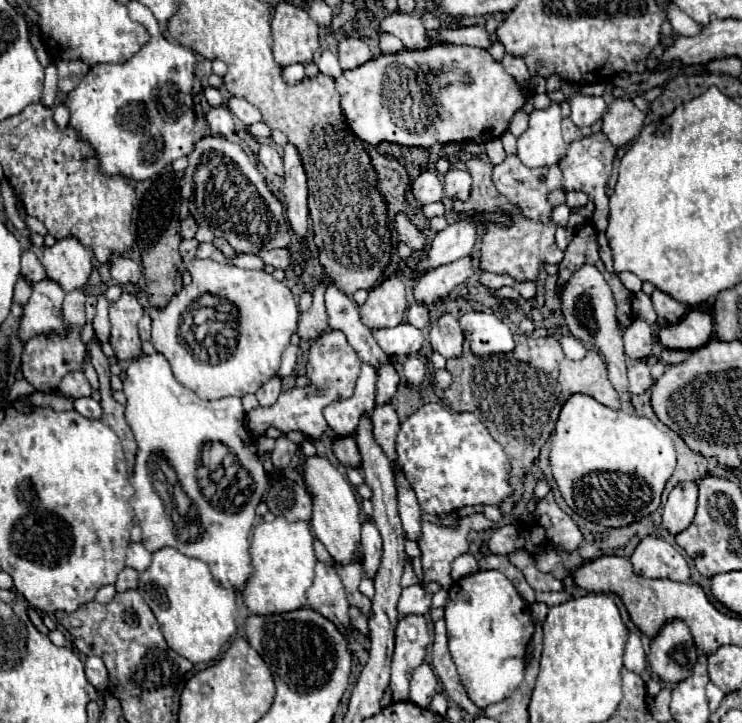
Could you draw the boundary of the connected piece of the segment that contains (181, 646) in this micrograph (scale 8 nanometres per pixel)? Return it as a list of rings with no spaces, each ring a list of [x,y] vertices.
[[[167,546],[153,554],[151,566],[139,574],[137,590],[153,610],[169,648],[193,664],[217,660],[237,632],[235,590],[221,586],[205,562],[189,558],[175,548]]]

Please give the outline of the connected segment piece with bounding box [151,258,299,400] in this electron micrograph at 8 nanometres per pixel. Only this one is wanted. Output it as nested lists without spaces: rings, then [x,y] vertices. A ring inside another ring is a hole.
[[[195,258],[195,260],[191,260],[187,264],[187,270],[189,270],[193,282],[189,286],[183,286],[183,290],[177,296],[173,296],[173,300],[163,310],[157,310],[157,314],[153,318],[151,344],[155,346],[155,350],[159,354],[163,354],[169,360],[177,382],[183,384],[185,388],[193,390],[203,400],[217,400],[217,398],[225,398],[225,396],[241,398],[241,396],[245,396],[249,392],[257,392],[261,388],[261,384],[265,384],[269,378],[273,378],[277,374],[279,362],[281,362],[281,354],[289,346],[289,340],[291,340],[293,332],[297,330],[299,308],[297,308],[297,302],[295,302],[289,286],[285,282],[275,280],[265,270],[259,270],[259,272],[241,270],[237,266],[219,264],[215,260],[199,260],[199,258]],[[205,292],[209,292],[209,294],[213,294],[217,298],[225,298],[237,308],[237,316],[235,314],[231,316],[231,318],[237,318],[237,322],[231,322],[231,326],[237,324],[237,328],[225,328],[225,332],[215,334],[215,346],[213,348],[211,346],[205,348],[207,356],[205,356],[205,350],[199,348],[197,352],[193,352],[187,344],[179,342],[179,326],[181,326],[183,312]]]

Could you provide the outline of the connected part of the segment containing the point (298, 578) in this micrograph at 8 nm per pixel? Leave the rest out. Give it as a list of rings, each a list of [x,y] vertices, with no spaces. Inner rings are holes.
[[[277,516],[273,522],[261,522],[251,538],[251,566],[253,572],[243,588],[243,600],[253,614],[291,612],[307,606],[307,590],[315,578],[315,550],[313,536],[307,522],[287,522]]]

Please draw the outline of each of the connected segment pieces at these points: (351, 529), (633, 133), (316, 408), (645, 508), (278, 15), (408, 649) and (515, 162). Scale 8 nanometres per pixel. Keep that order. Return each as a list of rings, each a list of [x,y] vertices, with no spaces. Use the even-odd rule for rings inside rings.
[[[307,456],[303,460],[303,480],[307,486],[307,492],[313,500],[313,532],[323,542],[323,546],[329,550],[333,560],[339,564],[351,564],[355,562],[355,550],[361,542],[361,520],[359,520],[359,504],[353,494],[353,486],[349,484],[347,476],[343,476],[335,466],[329,464],[323,456]]]
[[[617,100],[609,106],[607,114],[603,116],[601,132],[615,148],[619,148],[639,136],[643,122],[645,114],[637,110],[631,100]]]
[[[331,330],[321,334],[315,342],[311,342],[311,350],[309,350],[309,358],[307,358],[307,378],[309,378],[309,386],[305,386],[301,390],[301,402],[293,402],[293,388],[281,392],[279,400],[269,406],[269,408],[255,408],[251,412],[247,412],[245,418],[245,426],[251,432],[253,438],[259,438],[263,434],[263,430],[267,428],[277,428],[281,432],[289,432],[289,430],[299,430],[303,432],[305,438],[317,440],[327,432],[327,420],[323,418],[323,408],[335,400],[345,400],[353,396],[355,390],[355,380],[359,376],[359,368],[361,368],[361,360],[357,356],[357,352],[351,348],[351,344],[347,342],[345,334],[339,330]]]
[[[573,394],[563,404],[557,418],[551,444],[551,468],[557,486],[573,512],[601,526],[619,528],[637,522],[647,514],[653,514],[659,508],[661,492],[675,470],[677,454],[673,440],[651,420],[638,415],[640,416],[623,410],[611,410],[587,394]]]
[[[279,2],[275,6],[271,30],[273,56],[277,64],[289,66],[313,60],[313,54],[319,48],[319,26],[303,8]]]
[[[409,614],[399,620],[395,634],[395,654],[391,664],[391,690],[395,702],[409,698],[411,670],[415,670],[425,660],[430,642],[425,616]]]
[[[507,156],[501,164],[493,168],[493,182],[511,204],[519,208],[519,212],[535,222],[549,222],[553,206],[549,204],[549,192],[563,188],[563,174],[559,166],[547,166],[547,168],[527,168],[517,156]]]

